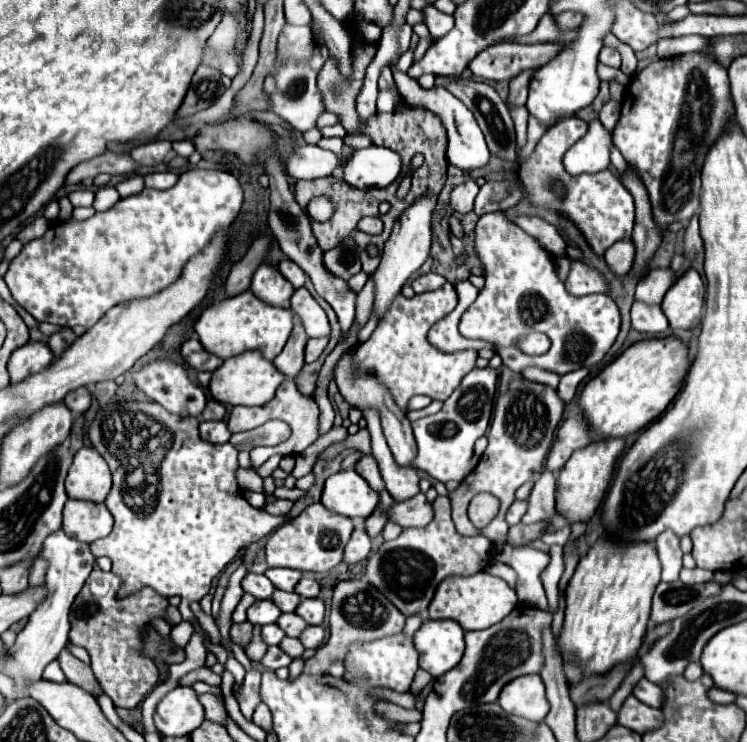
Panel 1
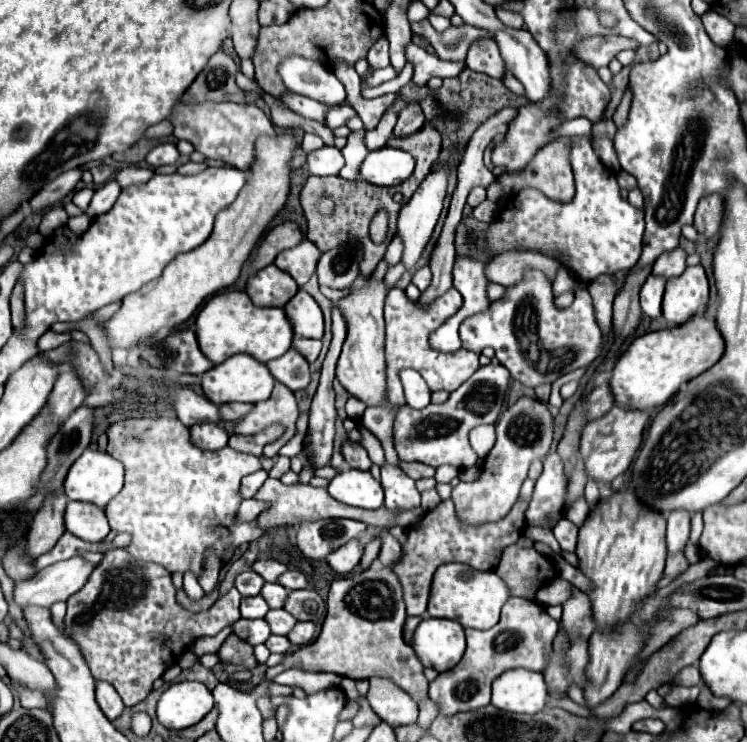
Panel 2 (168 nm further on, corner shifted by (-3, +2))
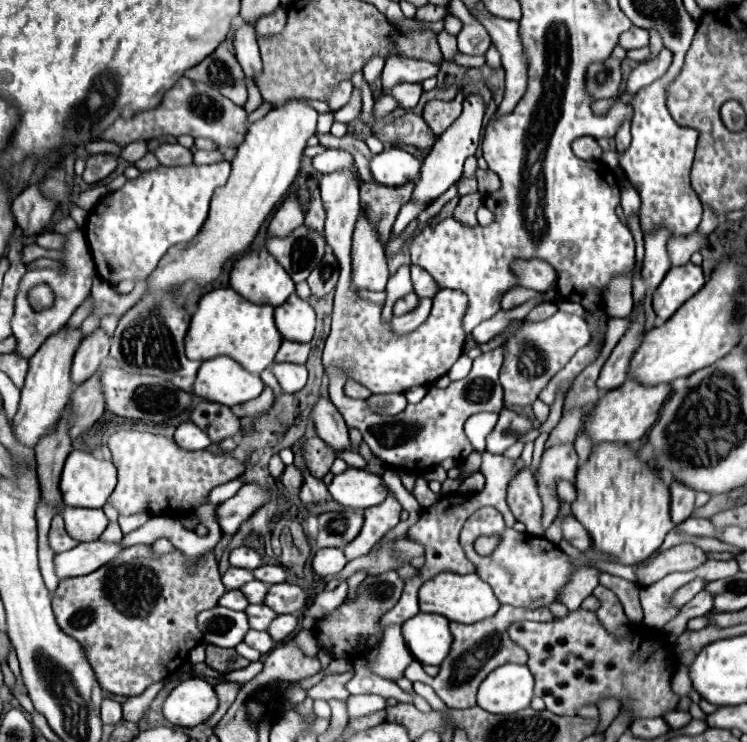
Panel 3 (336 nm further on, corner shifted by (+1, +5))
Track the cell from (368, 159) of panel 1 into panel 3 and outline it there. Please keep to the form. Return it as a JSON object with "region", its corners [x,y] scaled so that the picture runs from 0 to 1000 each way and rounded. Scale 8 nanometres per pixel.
{"region":[[[522,198],[495,214],[495,233],[509,249],[541,249],[546,244],[557,244],[562,217],[538,198]]]}

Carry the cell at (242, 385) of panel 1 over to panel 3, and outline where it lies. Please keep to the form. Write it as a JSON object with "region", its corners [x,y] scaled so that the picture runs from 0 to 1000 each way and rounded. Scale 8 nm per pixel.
{"region":[[[286,481],[270,489],[260,516],[260,530],[276,540],[311,549],[343,538],[353,522],[348,505],[329,500],[313,484]]]}

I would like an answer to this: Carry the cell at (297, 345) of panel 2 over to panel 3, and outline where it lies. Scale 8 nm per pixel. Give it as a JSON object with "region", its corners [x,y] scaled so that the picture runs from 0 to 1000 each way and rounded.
{"region":[[[378,460],[375,473],[369,476],[369,487],[386,487],[386,489],[410,489],[415,476],[415,462],[396,462],[396,460]]]}

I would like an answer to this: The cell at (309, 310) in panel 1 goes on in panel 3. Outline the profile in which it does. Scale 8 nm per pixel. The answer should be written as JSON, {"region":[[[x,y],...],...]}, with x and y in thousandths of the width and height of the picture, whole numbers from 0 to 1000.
{"region":[[[391,395],[386,406],[369,414],[367,433],[380,457],[412,462],[420,451],[423,422],[410,403],[402,403],[396,395]]]}

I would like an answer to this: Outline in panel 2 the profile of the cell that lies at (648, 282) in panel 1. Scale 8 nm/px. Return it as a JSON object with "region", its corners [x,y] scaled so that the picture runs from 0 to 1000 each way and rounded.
{"region":[[[908,332],[897,340],[889,340],[878,353],[876,353],[876,361],[873,367],[876,369],[884,369],[884,372],[892,372],[892,375],[900,375],[900,372],[910,372],[916,364],[918,364],[918,340]]]}

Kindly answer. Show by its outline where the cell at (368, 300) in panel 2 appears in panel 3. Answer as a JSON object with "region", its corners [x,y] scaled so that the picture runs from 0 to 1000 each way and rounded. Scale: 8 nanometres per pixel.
{"region":[[[485,284],[471,322],[471,387],[474,392],[514,392],[519,381],[519,360],[514,333]]]}

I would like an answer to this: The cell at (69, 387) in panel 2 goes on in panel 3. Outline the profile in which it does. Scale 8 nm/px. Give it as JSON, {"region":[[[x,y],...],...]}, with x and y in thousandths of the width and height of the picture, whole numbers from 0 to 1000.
{"region":[[[137,443],[112,454],[96,484],[96,500],[94,500],[96,516],[107,519],[118,513],[131,500],[131,495],[137,495],[137,487],[145,481],[145,473],[147,473],[147,454]]]}

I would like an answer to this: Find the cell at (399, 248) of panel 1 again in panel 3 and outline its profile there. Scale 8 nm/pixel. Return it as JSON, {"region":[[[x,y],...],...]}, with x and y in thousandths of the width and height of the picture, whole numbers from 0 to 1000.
{"region":[[[640,128],[624,131],[618,155],[584,187],[578,204],[570,209],[570,214],[568,214],[568,220],[562,225],[562,239],[560,239],[554,260],[552,260],[552,274],[570,279],[570,276],[576,276],[581,268],[586,268],[600,252],[605,252],[616,241],[621,217],[629,209],[635,209],[637,201],[640,201],[645,158],[648,158],[648,139],[645,139],[645,133]]]}

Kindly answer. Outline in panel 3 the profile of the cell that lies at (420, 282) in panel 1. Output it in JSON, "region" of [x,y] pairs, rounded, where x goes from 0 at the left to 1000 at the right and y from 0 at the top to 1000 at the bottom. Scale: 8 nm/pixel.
{"region":[[[549,357],[549,368],[552,368],[552,384],[560,400],[581,400],[584,398],[584,384],[581,376],[560,357]]]}

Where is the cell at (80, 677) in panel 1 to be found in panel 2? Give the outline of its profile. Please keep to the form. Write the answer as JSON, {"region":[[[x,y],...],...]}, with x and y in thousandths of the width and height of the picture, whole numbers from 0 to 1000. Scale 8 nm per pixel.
{"region":[[[129,919],[129,943],[131,943],[131,951],[137,954],[137,960],[147,968],[147,973],[161,968],[169,954],[163,941],[158,938],[158,933],[145,919]]]}

